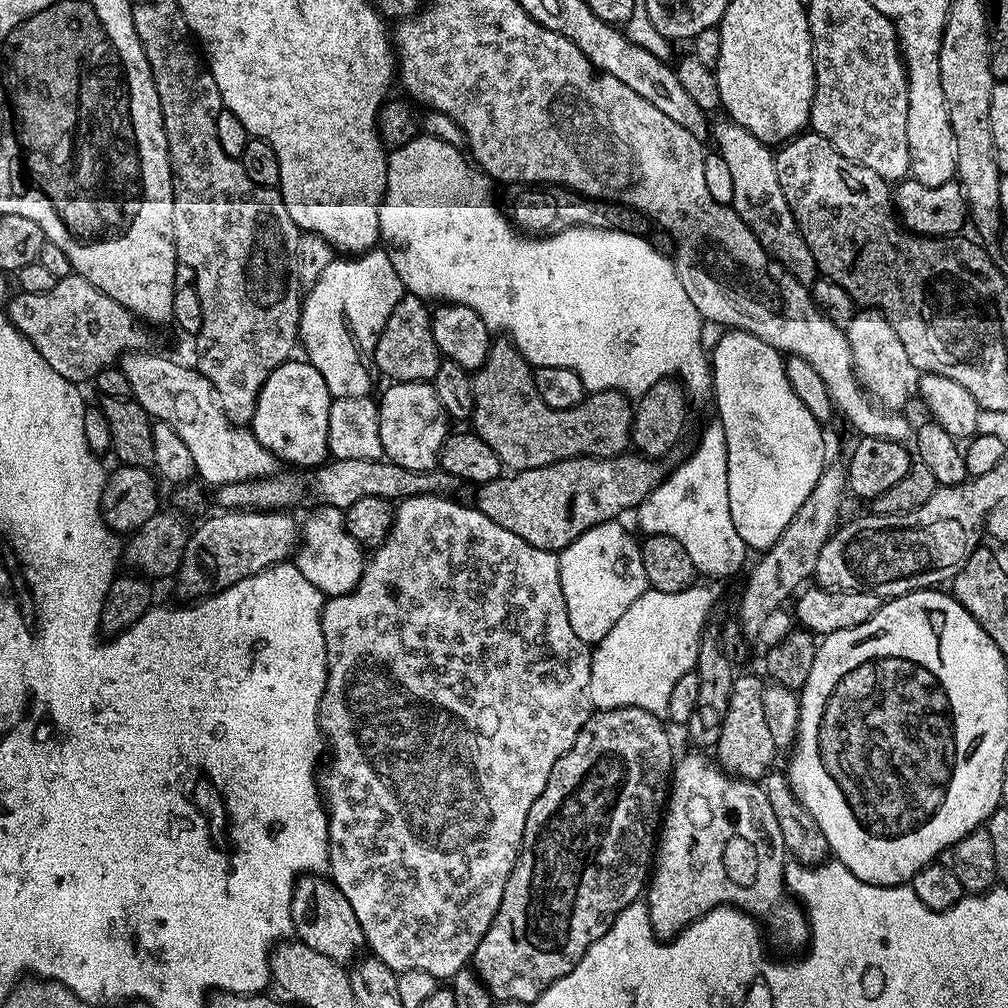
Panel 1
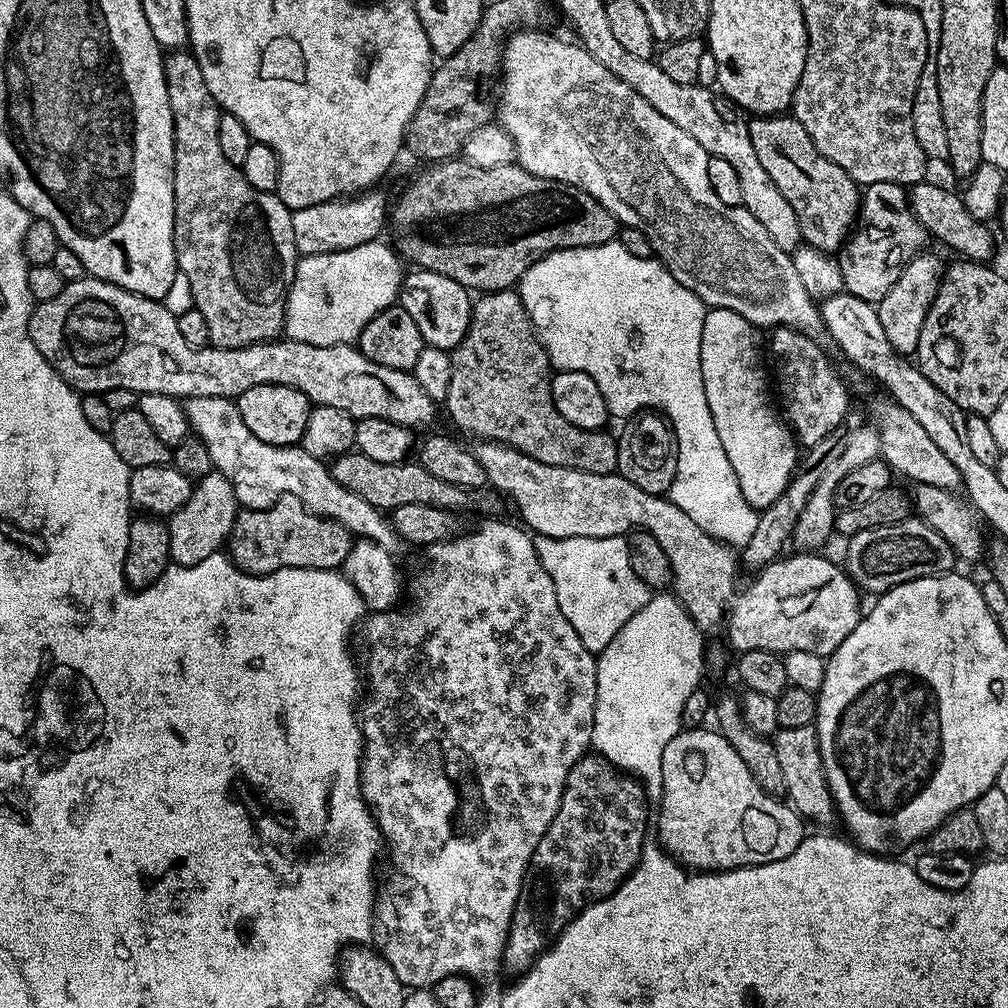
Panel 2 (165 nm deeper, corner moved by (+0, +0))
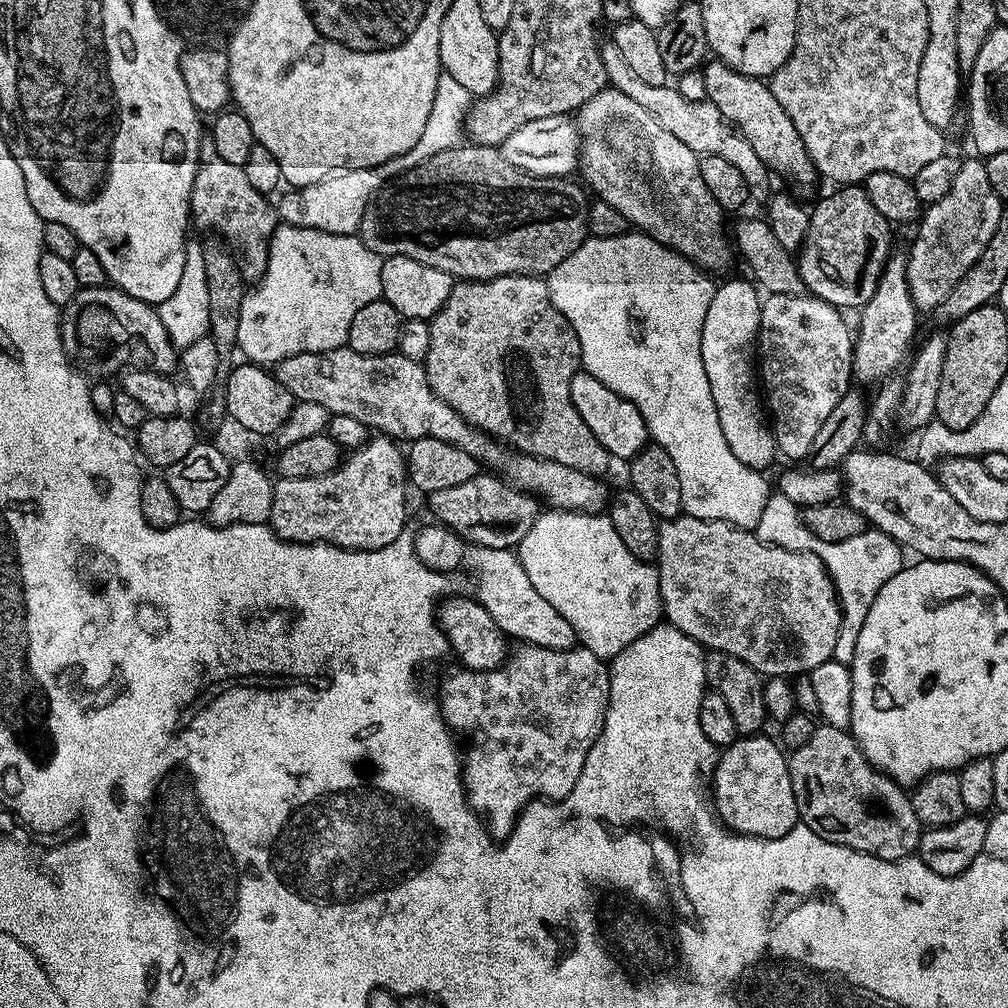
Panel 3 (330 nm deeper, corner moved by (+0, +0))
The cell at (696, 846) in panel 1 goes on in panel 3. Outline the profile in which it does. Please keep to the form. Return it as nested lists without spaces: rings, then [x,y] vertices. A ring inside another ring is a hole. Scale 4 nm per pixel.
[[[764,735],[740,736],[719,753],[716,769],[710,777],[710,791],[714,811],[724,821],[725,828],[741,836],[761,836],[769,840],[790,834],[790,830],[796,827],[799,821],[800,811],[794,798],[794,786],[790,782],[785,749],[773,737],[772,741]]]

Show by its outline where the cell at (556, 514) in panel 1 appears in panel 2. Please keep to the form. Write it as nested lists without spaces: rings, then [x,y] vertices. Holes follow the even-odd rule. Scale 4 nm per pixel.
[[[355,450],[345,456],[338,456],[331,461],[332,476],[359,497],[372,503],[381,510],[391,510],[398,506],[425,504],[445,508],[447,512],[463,513],[463,508],[473,508],[476,512],[496,512],[502,503],[501,497],[492,490],[469,490],[459,488],[450,482],[442,482],[442,478],[434,478],[430,470],[423,468],[418,462],[374,462],[374,458],[366,458]]]

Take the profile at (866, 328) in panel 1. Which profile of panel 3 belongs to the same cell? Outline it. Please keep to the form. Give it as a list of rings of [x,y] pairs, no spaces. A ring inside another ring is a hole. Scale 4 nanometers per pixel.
[[[975,159],[966,161],[959,170],[957,167],[947,194],[932,202],[919,219],[920,226],[905,264],[911,298],[921,311],[930,312],[943,302],[1000,226],[1003,201],[988,180],[985,163]]]

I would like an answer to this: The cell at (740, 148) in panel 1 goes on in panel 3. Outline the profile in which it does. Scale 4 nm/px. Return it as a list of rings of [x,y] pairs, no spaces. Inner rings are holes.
[[[601,43],[600,53],[602,54],[602,62],[606,66],[608,83],[611,87],[630,98],[634,98],[634,102],[638,106],[643,106],[649,110],[650,114],[653,114],[654,118],[657,118],[658,122],[670,131],[670,134],[689,146],[690,150],[697,156],[702,158],[716,156],[733,164],[739,170],[747,191],[750,194],[752,192],[754,197],[765,199],[769,195],[768,175],[770,172],[767,165],[758,158],[752,144],[740,135],[736,126],[729,123],[713,103],[707,100],[688,100],[682,96],[677,87],[670,84],[658,87],[642,82],[634,74],[634,70],[630,70],[630,66],[626,66],[626,62],[622,58],[622,50],[618,50],[618,46],[614,43]]]

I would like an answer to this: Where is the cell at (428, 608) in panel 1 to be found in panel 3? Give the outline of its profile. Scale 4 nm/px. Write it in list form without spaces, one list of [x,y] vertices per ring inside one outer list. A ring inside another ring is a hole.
[[[520,644],[519,647],[509,655],[508,659],[495,668],[492,672],[473,672],[470,668],[461,667],[460,672],[452,672],[440,684],[440,696],[438,703],[440,706],[440,715],[448,723],[449,729],[453,733],[462,735],[468,739],[468,756],[463,757],[462,771],[464,774],[464,791],[467,795],[469,804],[475,812],[480,813],[481,817],[486,818],[488,831],[493,837],[503,838],[512,833],[512,828],[516,825],[524,807],[531,804],[532,801],[541,798],[549,800],[561,800],[574,790],[574,782],[578,782],[578,774],[582,774],[582,766],[588,764],[588,755],[590,750],[596,746],[596,739],[604,732],[604,715],[610,702],[610,668],[603,660],[599,660],[590,650],[582,646],[567,648],[566,650],[552,650],[533,644]]]

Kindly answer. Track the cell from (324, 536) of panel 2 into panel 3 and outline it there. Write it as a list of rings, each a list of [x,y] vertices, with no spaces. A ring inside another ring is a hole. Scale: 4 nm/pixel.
[[[376,434],[361,448],[349,451],[336,465],[335,472],[314,478],[277,479],[273,483],[274,502],[268,524],[273,532],[295,544],[333,544],[356,552],[382,550],[406,531],[408,504],[404,501],[406,456],[391,436]]]

